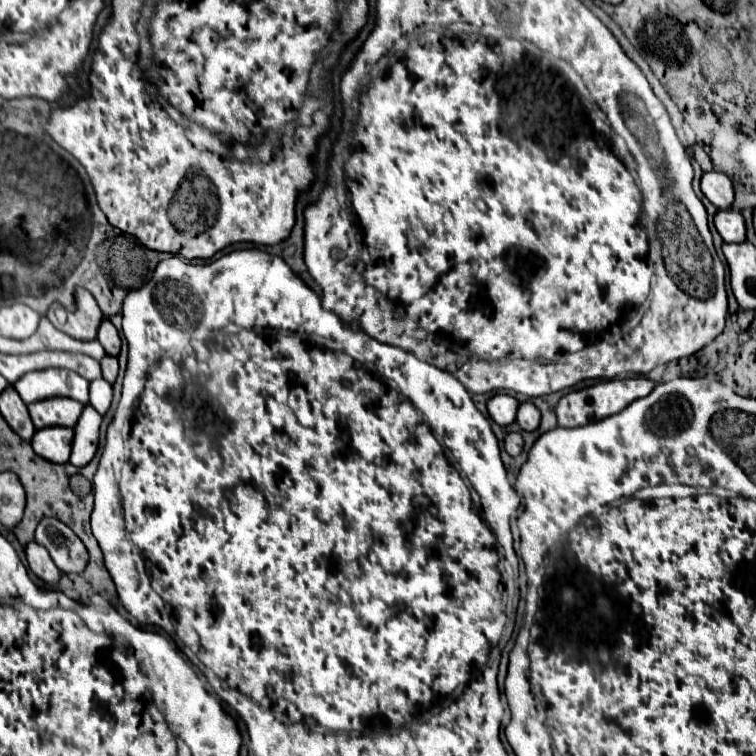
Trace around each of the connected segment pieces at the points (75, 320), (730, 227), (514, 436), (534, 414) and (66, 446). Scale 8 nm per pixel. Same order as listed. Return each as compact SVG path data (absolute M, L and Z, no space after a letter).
M79 289L79 307L73 313L67 313L67 323L59 323L55 317L55 311L49 309L47 313L49 321L63 333L71 335L73 339L91 341L97 335L97 327L103 319L103 313L95 301L95 297L87 289Z
M737 209L717 211L715 227L725 243L741 243L745 241L745 221Z
M509 433L505 437L505 451L515 457L521 453L521 449L523 449L523 437L519 433Z
M521 403L519 411L517 411L517 423L521 429L525 431L533 431L539 427L541 421L541 413L533 403Z
M47 427L39 429L31 445L37 455L45 457L53 463L67 463L71 455L71 441L73 441L74 430L71 427Z

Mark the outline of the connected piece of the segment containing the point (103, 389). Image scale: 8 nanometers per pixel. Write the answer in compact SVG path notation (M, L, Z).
M105 379L91 381L91 401L89 401L89 405L93 405L101 415L105 415L107 409L111 407L111 399L113 399L111 383L107 383Z

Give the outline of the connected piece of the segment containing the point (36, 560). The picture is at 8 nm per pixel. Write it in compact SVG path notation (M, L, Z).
M31 541L31 543L27 545L25 553L27 553L27 561L29 561L31 571L33 571L39 579L43 579L43 581L49 583L49 585L57 585L57 583L59 583L61 571L59 571L57 565L53 563L53 559L51 559L51 555L49 555L49 551L47 551L45 547L41 547L41 545L37 545L35 541Z

